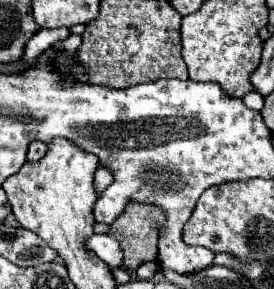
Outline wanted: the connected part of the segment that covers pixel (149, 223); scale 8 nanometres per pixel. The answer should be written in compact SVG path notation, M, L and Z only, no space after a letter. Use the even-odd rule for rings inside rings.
M132 202L126 212L112 224L112 238L118 238L124 250L124 266L138 268L154 260L158 252L158 228L164 224L164 214L156 206Z

